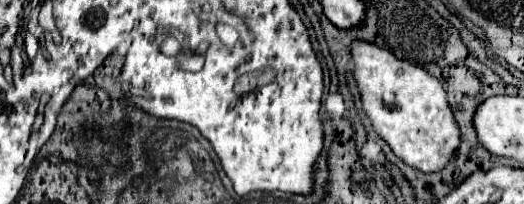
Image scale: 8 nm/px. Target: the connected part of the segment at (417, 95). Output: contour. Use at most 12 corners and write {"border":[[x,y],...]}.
{"border":[[363,39],[353,79],[405,165],[443,169],[459,129],[441,83]]}

